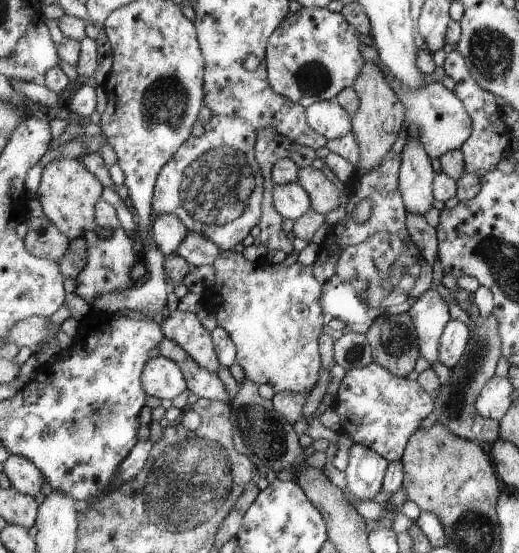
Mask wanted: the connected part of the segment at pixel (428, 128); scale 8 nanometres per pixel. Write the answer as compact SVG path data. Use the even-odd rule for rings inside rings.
M365 45L362 49L362 55L365 62L376 64L385 73L388 84L396 91L396 95L401 99L401 104L405 105L405 122L407 126L418 126L420 143L430 157L439 158L450 150L460 148L471 134L472 120L467 109L453 91L449 91L442 83L438 82L429 82L420 89L411 90L401 84L389 72L387 66L381 62L374 46Z

